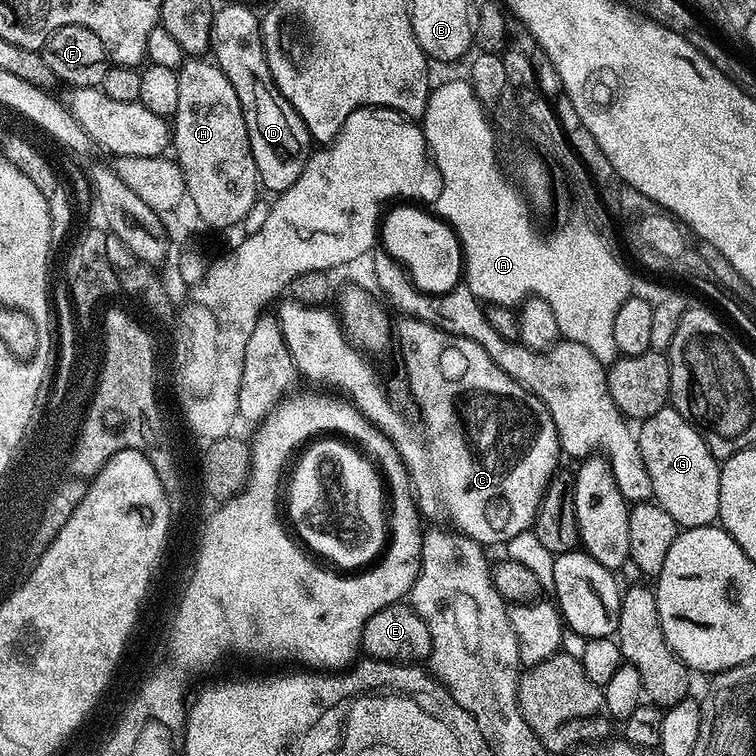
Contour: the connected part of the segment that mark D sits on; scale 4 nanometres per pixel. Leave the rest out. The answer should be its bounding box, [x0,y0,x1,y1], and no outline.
[210,4,314,194]

